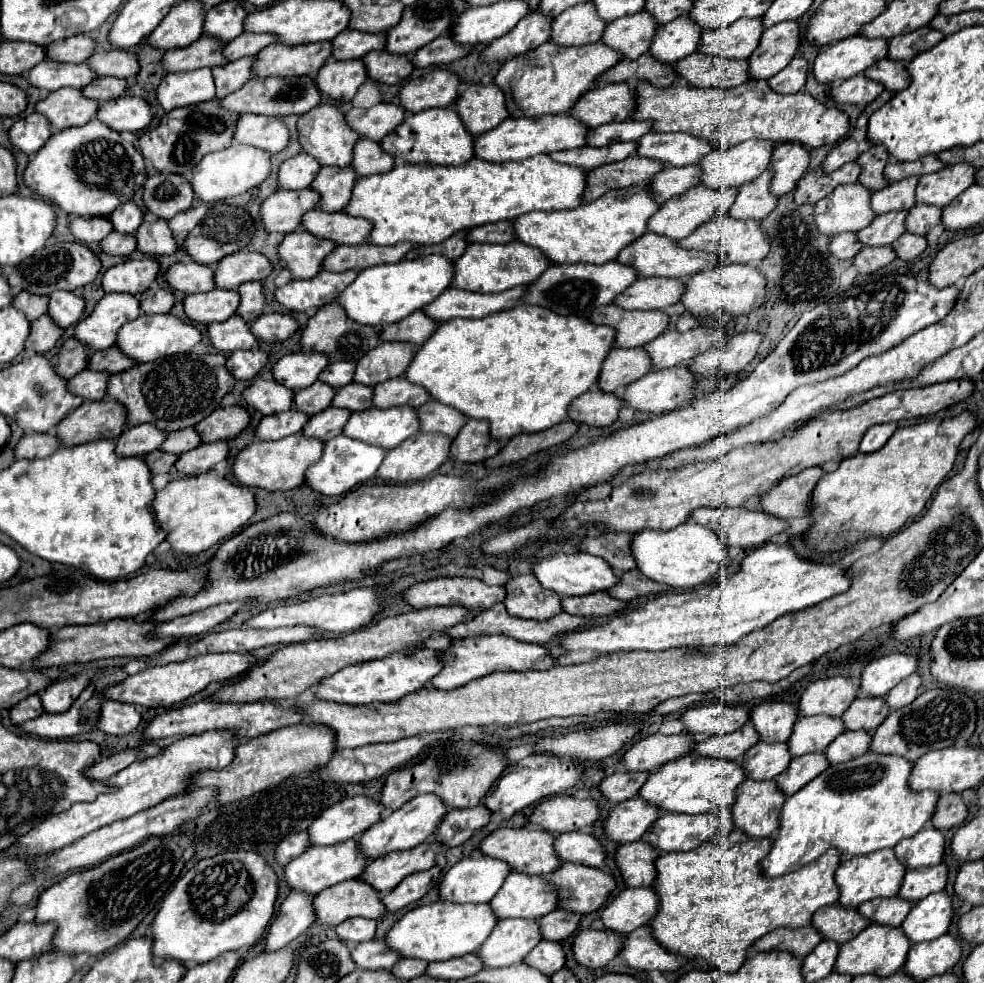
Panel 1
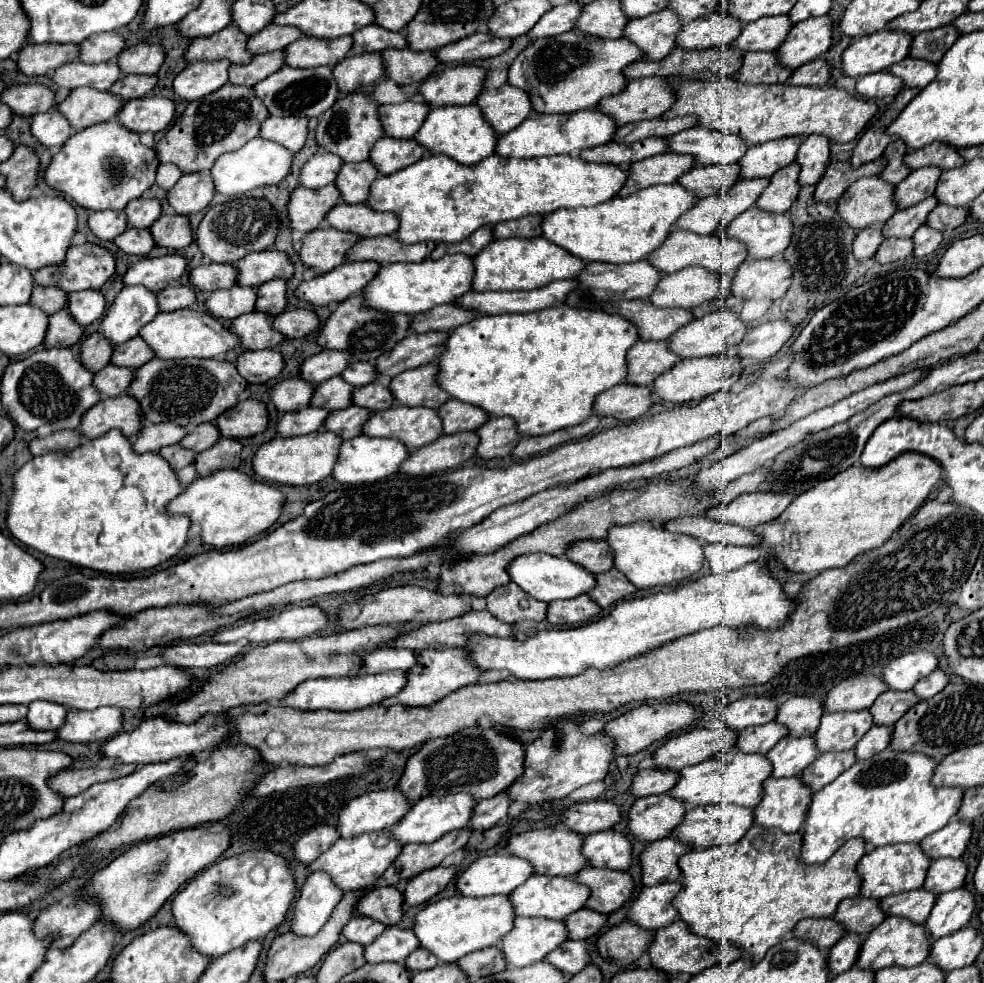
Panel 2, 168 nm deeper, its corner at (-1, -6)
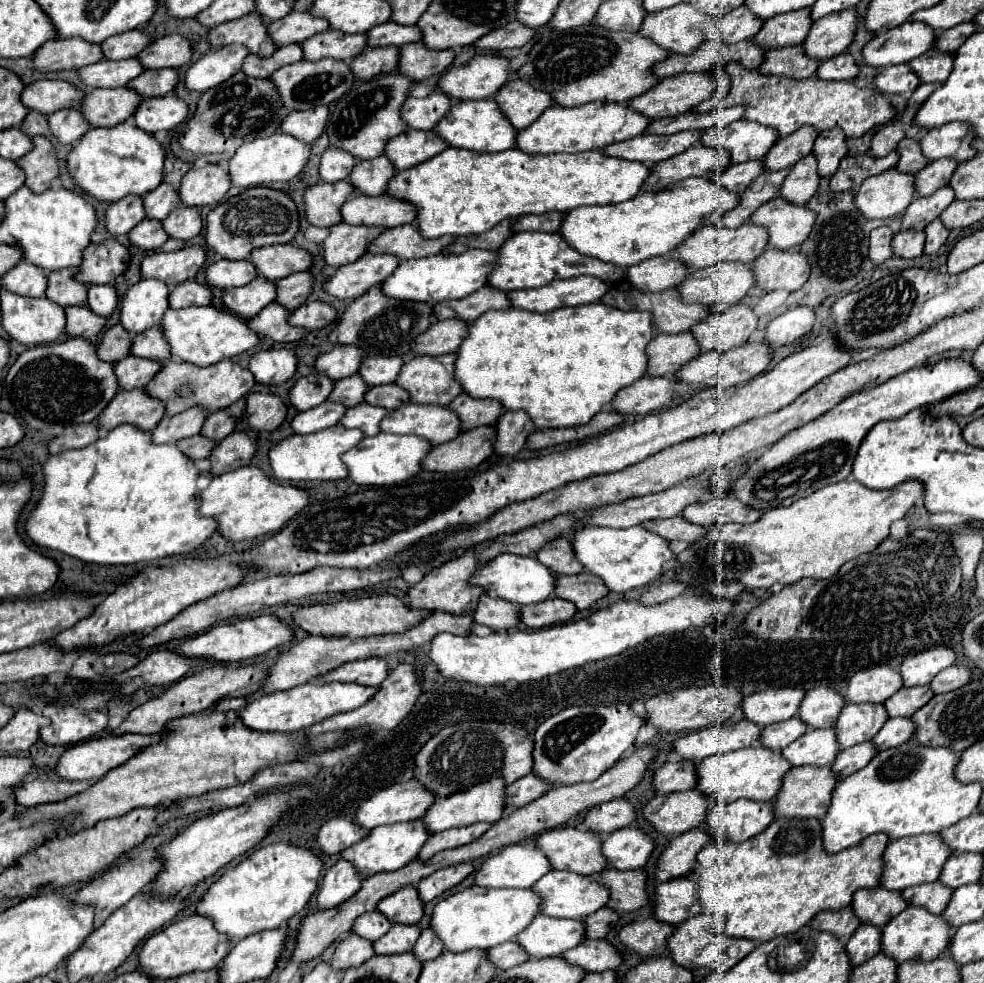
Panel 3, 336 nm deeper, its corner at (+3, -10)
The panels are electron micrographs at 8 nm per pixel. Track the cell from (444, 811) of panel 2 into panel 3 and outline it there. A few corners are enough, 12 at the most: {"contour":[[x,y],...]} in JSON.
{"contour":[[500,778],[436,800],[428,832],[498,822],[506,810]]}

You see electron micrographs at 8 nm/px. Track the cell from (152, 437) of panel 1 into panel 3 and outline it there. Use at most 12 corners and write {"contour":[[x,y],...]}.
{"contour":[[188,408],[152,430],[156,444],[178,442],[202,430],[208,414]]}

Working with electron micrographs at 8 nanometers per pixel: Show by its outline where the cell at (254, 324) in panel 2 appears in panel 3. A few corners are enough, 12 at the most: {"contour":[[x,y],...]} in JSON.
{"contour":[[272,302],[248,324],[272,342],[294,342],[306,328],[288,324],[288,308]]}

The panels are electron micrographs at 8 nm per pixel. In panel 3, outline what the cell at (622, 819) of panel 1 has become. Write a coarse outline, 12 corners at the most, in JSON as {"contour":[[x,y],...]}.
{"contour":[[696,790],[670,792],[644,806],[666,836],[704,822],[710,802]]}

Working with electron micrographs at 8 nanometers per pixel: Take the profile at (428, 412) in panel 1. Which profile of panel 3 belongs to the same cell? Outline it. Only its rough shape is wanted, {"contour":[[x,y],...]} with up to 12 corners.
{"contour":[[456,396],[450,408],[464,430],[496,424],[496,400]]}

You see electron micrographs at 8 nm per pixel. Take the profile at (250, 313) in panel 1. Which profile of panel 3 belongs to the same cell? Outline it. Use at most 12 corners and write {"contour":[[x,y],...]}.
{"contour":[[310,270],[278,280],[276,302],[294,310],[312,292]]}

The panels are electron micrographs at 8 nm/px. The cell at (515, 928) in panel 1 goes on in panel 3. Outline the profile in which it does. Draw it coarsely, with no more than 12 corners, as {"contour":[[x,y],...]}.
{"contour":[[536,916],[518,934],[530,958],[560,956],[586,938],[582,920]]}

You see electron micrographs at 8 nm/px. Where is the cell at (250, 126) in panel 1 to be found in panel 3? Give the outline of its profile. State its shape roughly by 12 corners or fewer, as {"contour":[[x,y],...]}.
{"contour":[[328,106],[290,112],[286,134],[312,144],[322,136]]}

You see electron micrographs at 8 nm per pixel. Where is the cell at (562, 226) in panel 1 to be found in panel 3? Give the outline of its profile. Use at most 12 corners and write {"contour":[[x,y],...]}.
{"contour":[[686,178],[574,208],[560,234],[618,266],[670,254],[740,194]]}

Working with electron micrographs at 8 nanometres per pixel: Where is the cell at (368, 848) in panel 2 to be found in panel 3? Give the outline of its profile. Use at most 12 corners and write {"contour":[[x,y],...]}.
{"contour":[[422,820],[378,826],[342,852],[364,876],[398,870],[426,844]]}

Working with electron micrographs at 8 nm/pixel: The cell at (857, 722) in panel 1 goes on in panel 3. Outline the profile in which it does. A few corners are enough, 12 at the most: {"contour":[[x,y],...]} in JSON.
{"contour":[[902,688],[884,702],[890,718],[912,716],[934,692]]}

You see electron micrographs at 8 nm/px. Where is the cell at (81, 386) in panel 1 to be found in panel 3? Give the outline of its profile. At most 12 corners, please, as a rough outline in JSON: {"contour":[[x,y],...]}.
{"contour":[[128,356],[114,372],[122,390],[144,388],[164,366],[160,360]]}

